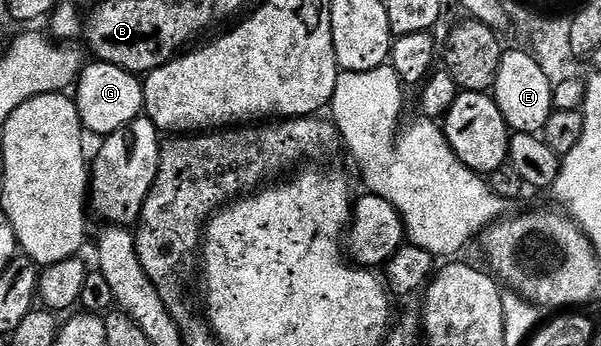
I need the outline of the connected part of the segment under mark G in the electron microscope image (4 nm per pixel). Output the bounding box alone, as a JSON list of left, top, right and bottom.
[75,62,145,137]

